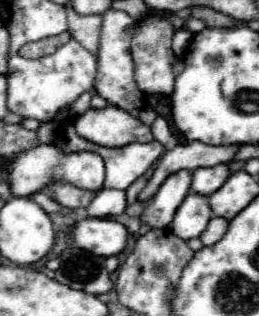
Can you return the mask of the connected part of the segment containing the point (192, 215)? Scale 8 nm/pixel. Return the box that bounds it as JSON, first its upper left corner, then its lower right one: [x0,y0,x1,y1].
[171,190,211,240]

